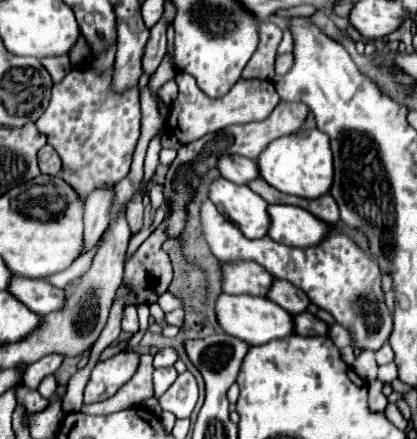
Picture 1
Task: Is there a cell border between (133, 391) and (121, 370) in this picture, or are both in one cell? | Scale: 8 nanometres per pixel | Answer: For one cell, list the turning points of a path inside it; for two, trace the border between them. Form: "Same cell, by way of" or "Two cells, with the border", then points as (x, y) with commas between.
Two cells, with the border (84, 404), (104, 401), (114, 396), (124, 384), (127, 384), (128, 380), (131, 380), (132, 376), (135, 375), (139, 366), (140, 352)

